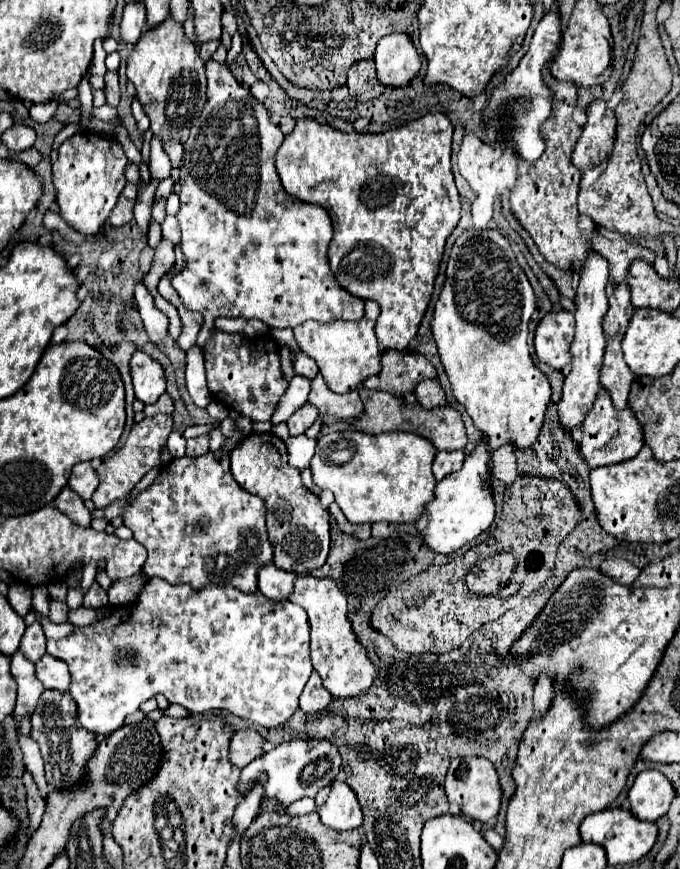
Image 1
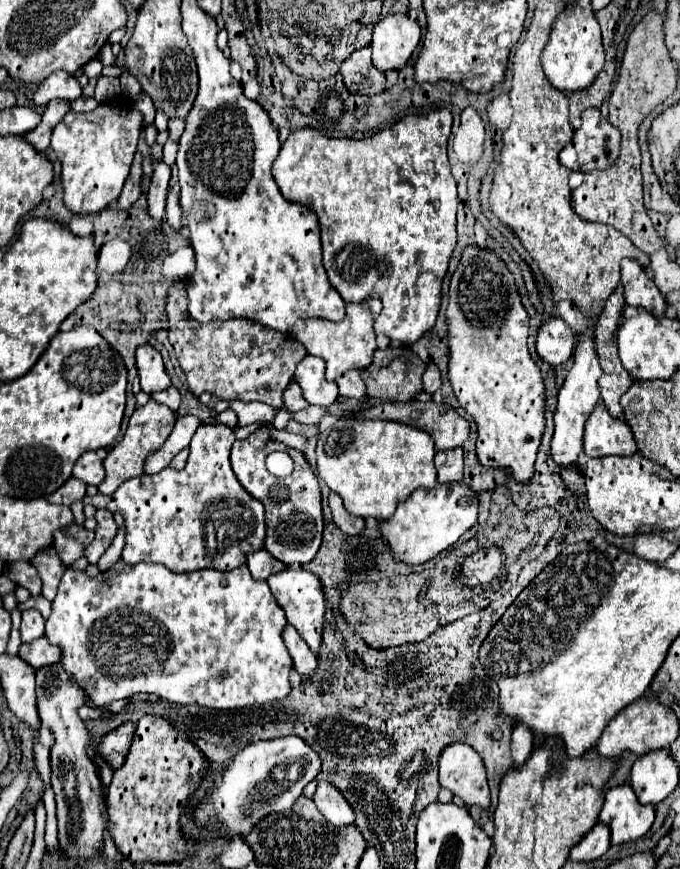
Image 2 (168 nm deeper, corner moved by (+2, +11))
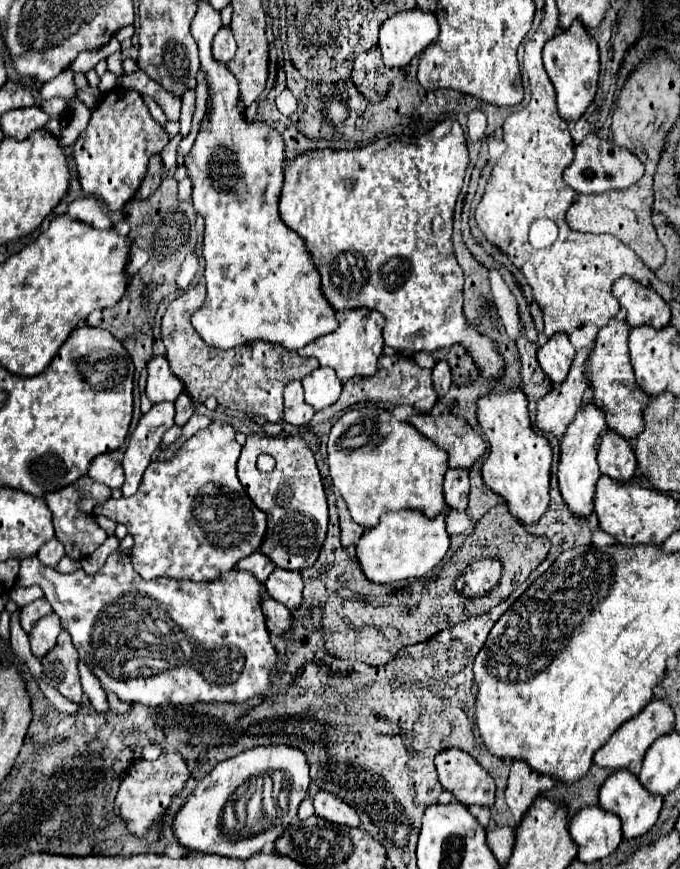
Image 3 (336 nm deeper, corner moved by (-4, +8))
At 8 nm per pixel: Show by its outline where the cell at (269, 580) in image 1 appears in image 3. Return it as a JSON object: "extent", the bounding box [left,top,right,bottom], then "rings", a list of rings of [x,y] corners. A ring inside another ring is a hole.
{"extent":[237,552,275,582],"rings":[[[255,552],[253,556],[247,556],[245,560],[241,560],[241,564],[237,564],[237,570],[249,570],[253,572],[253,576],[257,576],[257,580],[265,582],[267,576],[275,570],[275,564],[261,552]]]}

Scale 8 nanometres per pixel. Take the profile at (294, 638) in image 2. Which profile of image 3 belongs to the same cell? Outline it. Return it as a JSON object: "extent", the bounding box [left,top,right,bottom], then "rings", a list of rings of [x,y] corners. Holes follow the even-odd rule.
{"extent":[265,596,293,636],"rings":[[[265,596],[265,618],[267,618],[267,628],[271,634],[285,636],[293,628],[293,616],[289,608],[279,604],[277,600]]]}

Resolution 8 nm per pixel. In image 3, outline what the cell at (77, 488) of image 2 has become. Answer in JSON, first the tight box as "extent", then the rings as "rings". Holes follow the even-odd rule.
{"extent":[45,476,111,560],"rings":[[[89,476],[79,478],[77,482],[51,492],[45,496],[51,512],[53,512],[53,526],[55,526],[55,536],[59,542],[63,542],[65,546],[65,554],[73,560],[83,560],[85,556],[89,556],[91,552],[95,552],[107,538],[105,530],[101,530],[95,522],[87,520],[87,514],[93,510],[93,506],[97,502],[105,502],[107,498],[111,498],[111,488],[107,488],[105,484],[99,484],[95,480],[91,480]]]}

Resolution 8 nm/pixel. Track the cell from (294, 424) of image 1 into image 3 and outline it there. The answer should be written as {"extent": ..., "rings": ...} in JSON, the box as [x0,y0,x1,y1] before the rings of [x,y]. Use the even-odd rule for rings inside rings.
{"extent":[283,380,315,426],"rings":[[[293,380],[285,386],[285,412],[283,412],[283,420],[287,424],[293,426],[301,426],[301,424],[309,424],[315,410],[303,400],[303,386],[299,380]]]}

